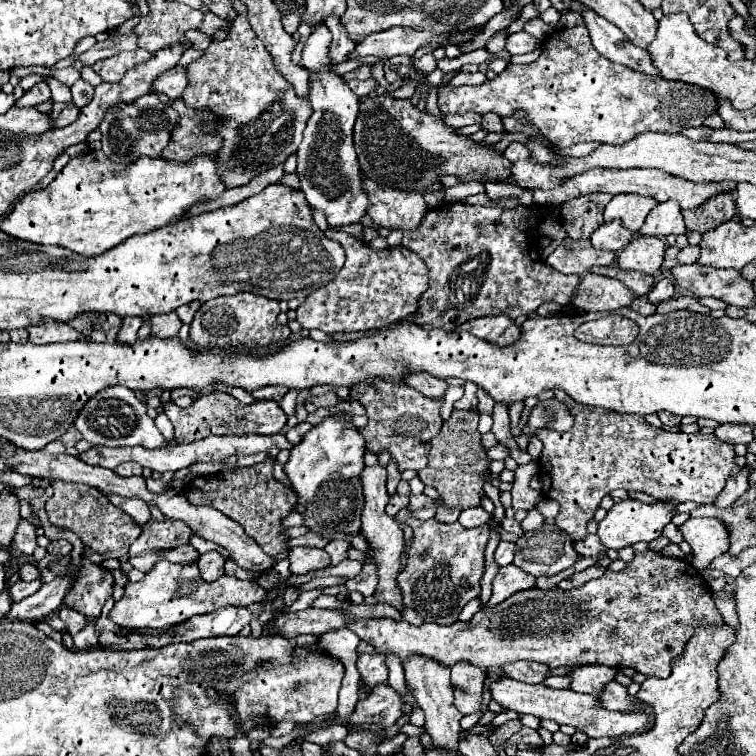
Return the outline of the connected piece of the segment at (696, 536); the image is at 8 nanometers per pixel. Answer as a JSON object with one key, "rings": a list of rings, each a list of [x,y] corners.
{"rings":[[[690,517],[684,525],[680,525],[680,531],[696,555],[694,559],[696,571],[704,571],[714,557],[730,549],[730,531],[720,519]]]}

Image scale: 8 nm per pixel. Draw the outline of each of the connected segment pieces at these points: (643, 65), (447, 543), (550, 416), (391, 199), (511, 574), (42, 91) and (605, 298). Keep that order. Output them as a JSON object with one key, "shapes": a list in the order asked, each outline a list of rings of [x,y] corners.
{"shapes":[[[[584,11],[582,17],[592,35],[592,43],[596,47],[596,51],[602,53],[602,57],[606,57],[618,65],[624,65],[632,71],[638,71],[638,73],[644,73],[650,77],[660,77],[660,71],[654,67],[652,57],[644,49],[634,47],[634,43],[630,43],[618,27],[614,27],[610,21],[602,19],[594,11]]],[[[408,519],[414,531],[412,545],[406,555],[406,567],[398,575],[404,605],[414,609],[426,623],[454,623],[462,607],[480,595],[480,579],[484,575],[484,549],[490,527],[466,529],[460,523],[440,523],[436,519]]],[[[556,399],[540,401],[534,411],[530,413],[528,425],[522,429],[524,433],[534,433],[538,427],[550,427],[554,431],[568,431],[574,425],[574,419],[570,411],[566,411],[564,403],[558,403]]],[[[362,175],[362,191],[368,195],[370,201],[366,213],[380,227],[416,231],[422,223],[422,217],[430,209],[422,195],[382,187],[372,179],[366,179],[364,175]]],[[[506,565],[500,567],[498,575],[492,581],[492,597],[488,599],[486,607],[494,607],[498,603],[502,603],[506,597],[524,591],[524,589],[532,589],[536,585],[536,577],[524,573],[522,569],[514,567],[514,565]]],[[[38,83],[34,85],[30,91],[26,91],[18,101],[16,105],[18,107],[34,107],[34,105],[40,105],[44,101],[50,101],[52,93],[50,93],[50,87],[46,83]]],[[[588,273],[576,291],[576,297],[572,299],[572,305],[582,311],[616,311],[620,307],[630,307],[636,295],[620,281],[614,281],[610,277],[600,277],[594,273]]]]}

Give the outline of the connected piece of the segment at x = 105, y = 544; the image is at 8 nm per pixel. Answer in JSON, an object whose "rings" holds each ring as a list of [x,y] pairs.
{"rings":[[[54,481],[52,487],[54,495],[46,503],[46,513],[50,517],[50,523],[76,533],[85,546],[104,555],[106,559],[110,557],[118,559],[126,555],[130,543],[134,543],[140,537],[140,525],[130,515],[114,507],[106,499],[106,495],[102,495],[98,489],[72,481]]]}

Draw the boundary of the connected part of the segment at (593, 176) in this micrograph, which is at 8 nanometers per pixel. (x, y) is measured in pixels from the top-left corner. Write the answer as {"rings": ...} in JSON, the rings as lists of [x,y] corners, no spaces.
{"rings":[[[624,169],[624,171],[588,171],[586,175],[576,175],[574,179],[568,179],[564,185],[554,187],[554,191],[532,191],[534,193],[534,201],[540,205],[562,205],[570,199],[576,199],[580,195],[588,195],[594,191],[602,191],[602,193],[638,193],[638,195],[646,195],[646,197],[654,197],[656,201],[668,201],[668,199],[676,199],[680,203],[682,209],[694,209],[700,207],[702,203],[706,203],[708,199],[720,195],[720,193],[732,193],[736,189],[736,183],[732,181],[724,181],[724,183],[694,183],[682,177],[676,177],[672,173],[660,171],[660,169]]]}

